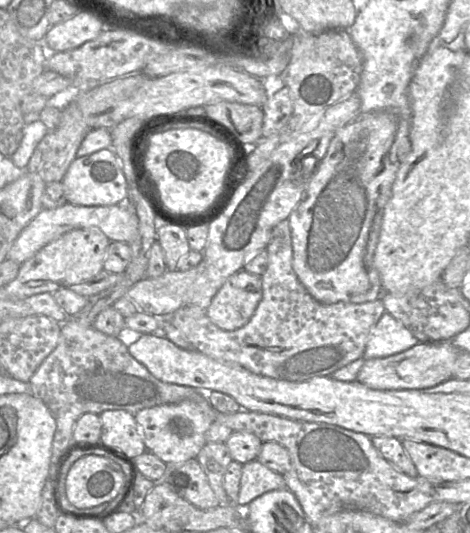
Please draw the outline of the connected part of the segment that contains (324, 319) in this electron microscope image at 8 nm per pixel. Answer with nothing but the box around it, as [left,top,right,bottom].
[156,219,386,382]

